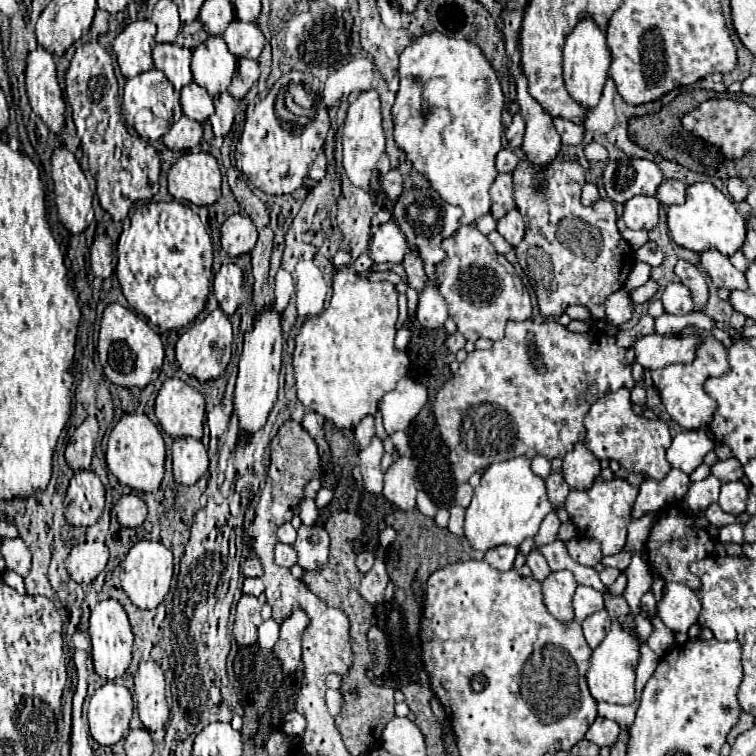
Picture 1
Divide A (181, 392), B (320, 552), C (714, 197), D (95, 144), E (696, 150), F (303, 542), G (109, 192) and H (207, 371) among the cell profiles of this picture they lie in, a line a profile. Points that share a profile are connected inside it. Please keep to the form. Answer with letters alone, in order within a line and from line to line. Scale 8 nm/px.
A
B F
C
D G
E
H

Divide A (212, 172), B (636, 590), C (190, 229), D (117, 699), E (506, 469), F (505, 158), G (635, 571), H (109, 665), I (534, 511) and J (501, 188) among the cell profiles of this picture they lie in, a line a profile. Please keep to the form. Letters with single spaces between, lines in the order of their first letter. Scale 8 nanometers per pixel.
A
B G
C
D
E I
F
H
J

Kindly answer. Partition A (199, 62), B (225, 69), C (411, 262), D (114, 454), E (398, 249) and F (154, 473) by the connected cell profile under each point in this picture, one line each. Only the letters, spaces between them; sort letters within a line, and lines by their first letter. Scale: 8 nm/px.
A B
C
D F
E

